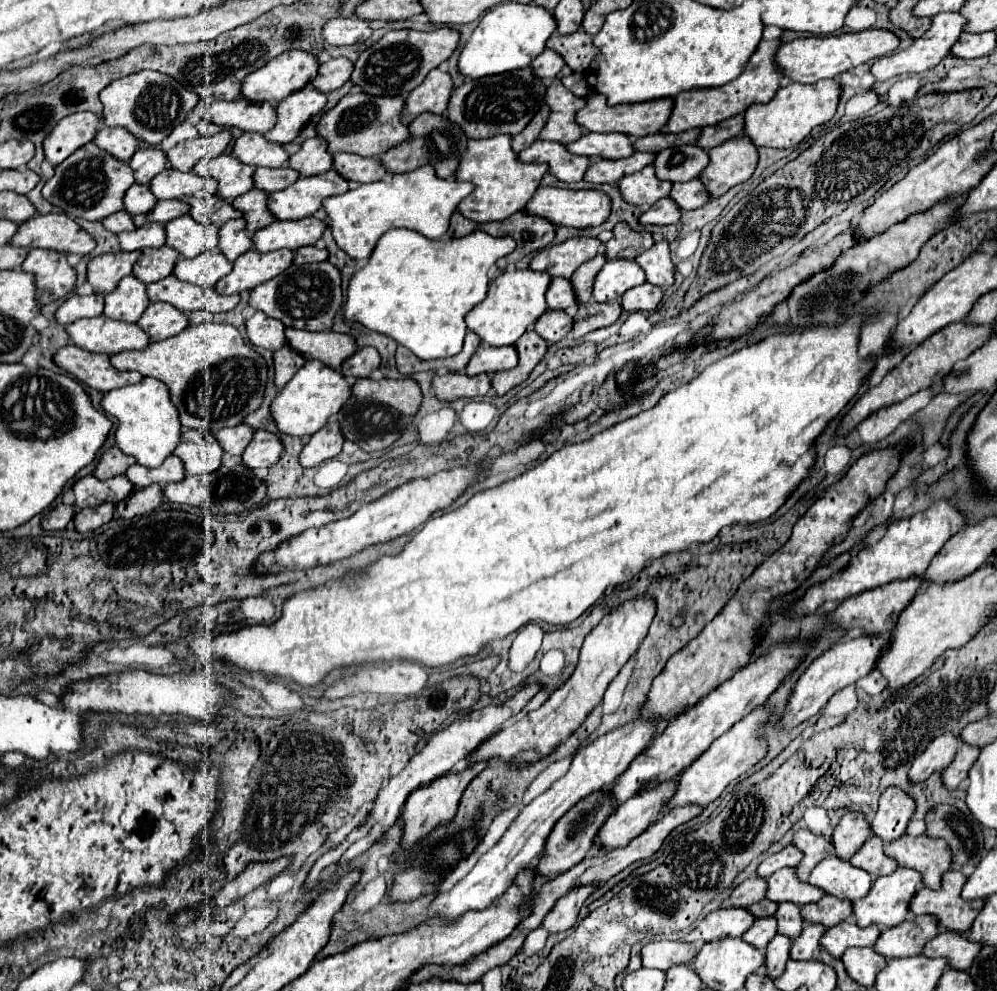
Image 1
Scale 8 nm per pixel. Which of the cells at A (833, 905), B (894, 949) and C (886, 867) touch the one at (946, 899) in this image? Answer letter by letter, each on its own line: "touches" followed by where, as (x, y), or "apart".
A: apart
B: touches (929, 915)
C: apart

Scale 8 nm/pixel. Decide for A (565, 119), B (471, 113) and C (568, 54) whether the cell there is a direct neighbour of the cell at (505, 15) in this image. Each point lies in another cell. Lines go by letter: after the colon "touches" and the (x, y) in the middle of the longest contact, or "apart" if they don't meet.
A: apart
B: touches (496, 74)
C: touches (548, 38)

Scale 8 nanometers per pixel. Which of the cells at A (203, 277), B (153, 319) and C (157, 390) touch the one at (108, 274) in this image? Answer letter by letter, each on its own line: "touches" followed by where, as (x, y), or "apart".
A: apart
B: apart
C: apart

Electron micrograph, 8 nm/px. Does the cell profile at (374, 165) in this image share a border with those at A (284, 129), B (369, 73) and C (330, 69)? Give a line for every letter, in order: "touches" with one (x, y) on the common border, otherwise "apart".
A: apart
B: apart
C: apart

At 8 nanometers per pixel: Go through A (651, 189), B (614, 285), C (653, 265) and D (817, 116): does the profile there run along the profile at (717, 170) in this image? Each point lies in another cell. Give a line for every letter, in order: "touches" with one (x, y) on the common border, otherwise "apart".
A: apart
B: apart
C: apart
D: touches (750, 141)

